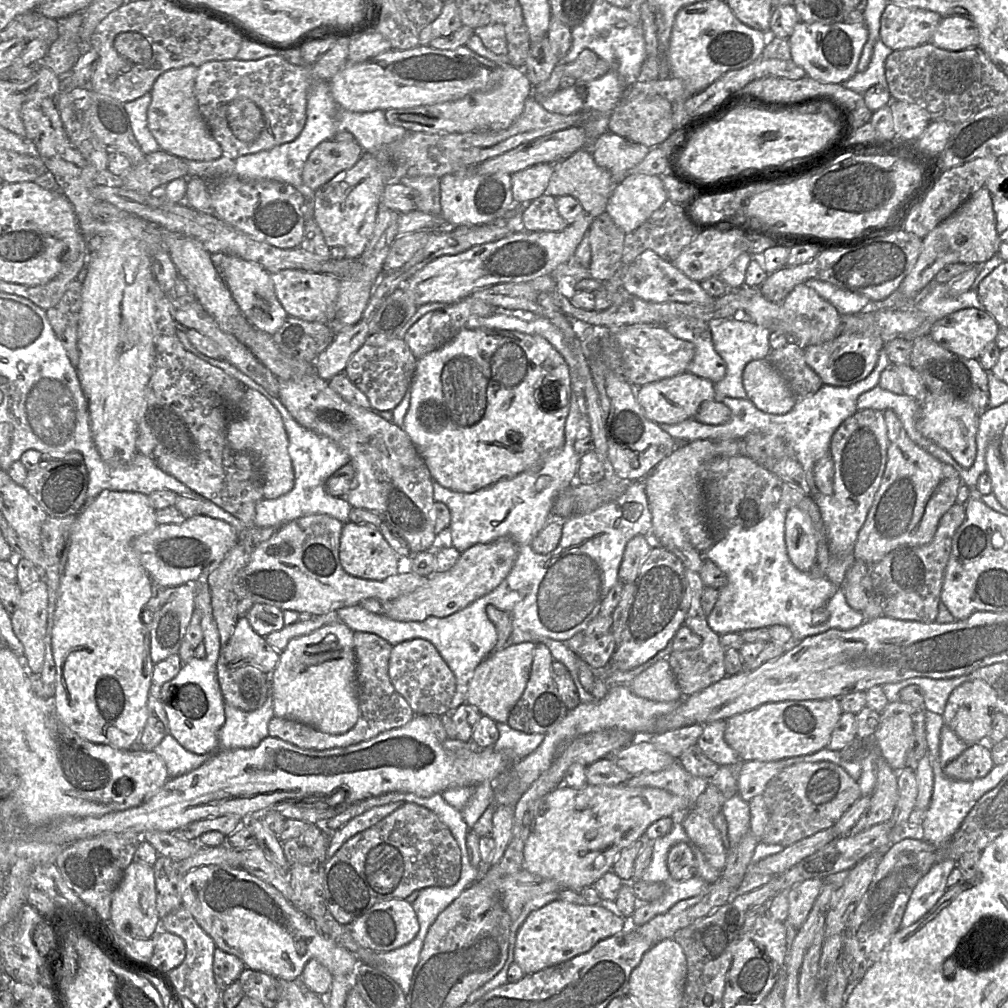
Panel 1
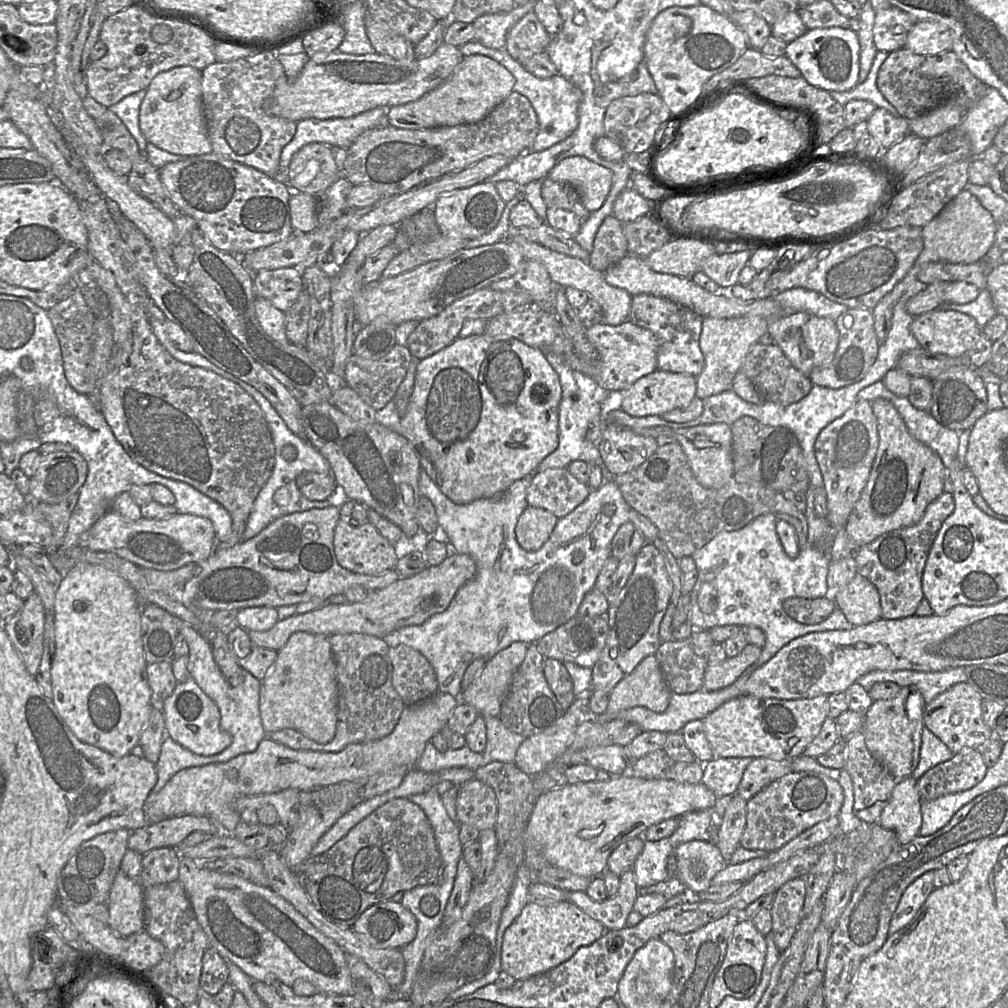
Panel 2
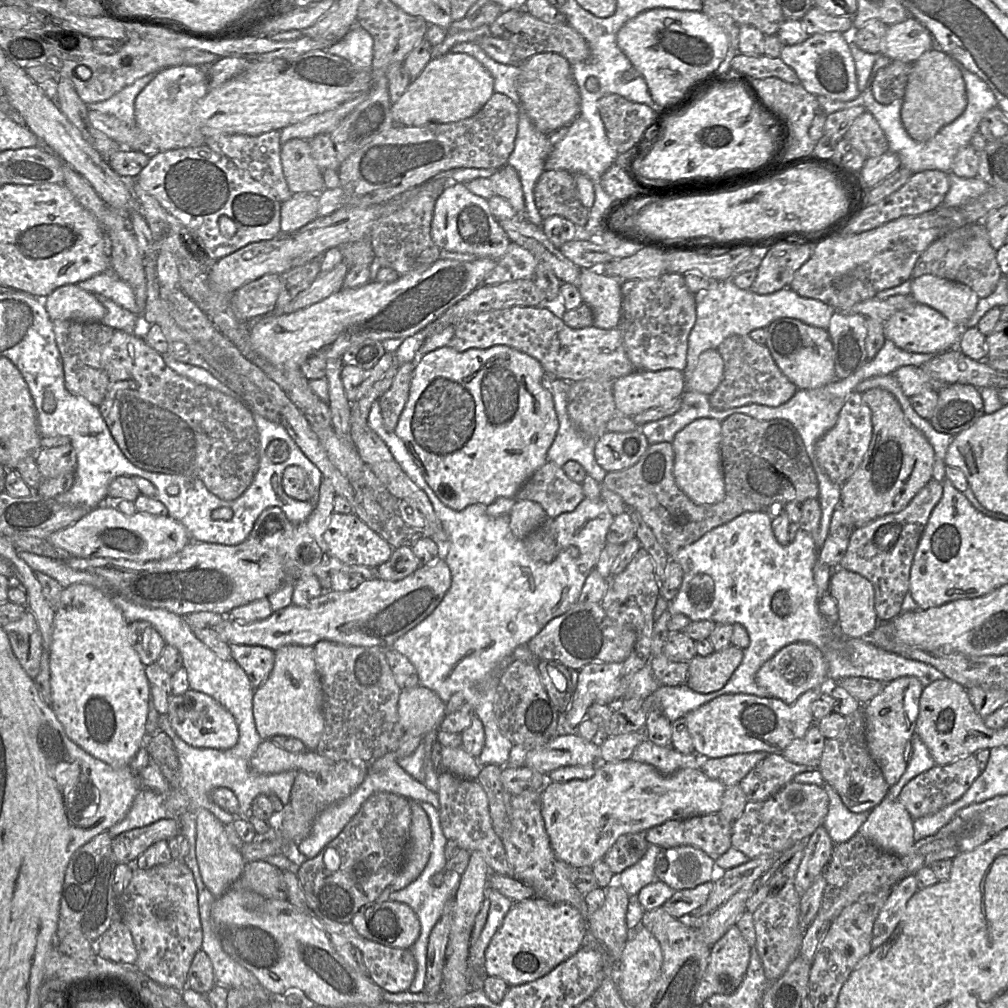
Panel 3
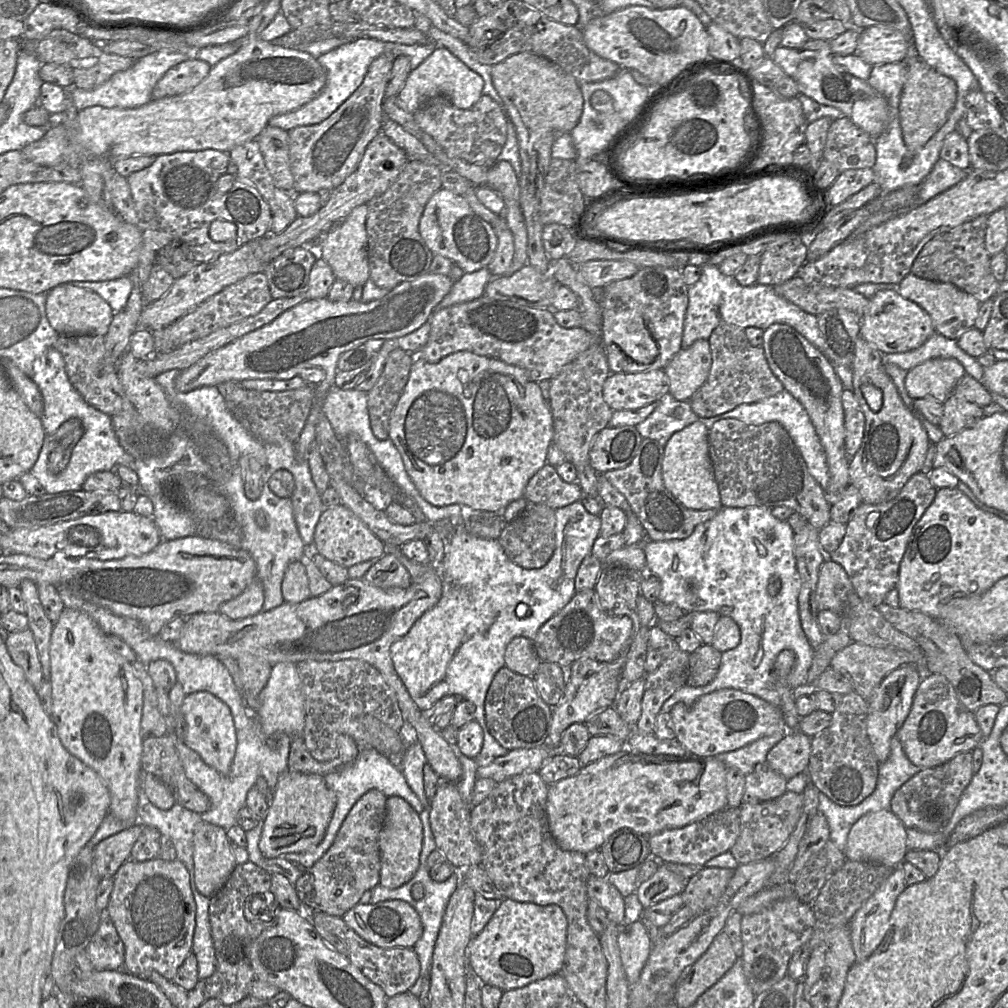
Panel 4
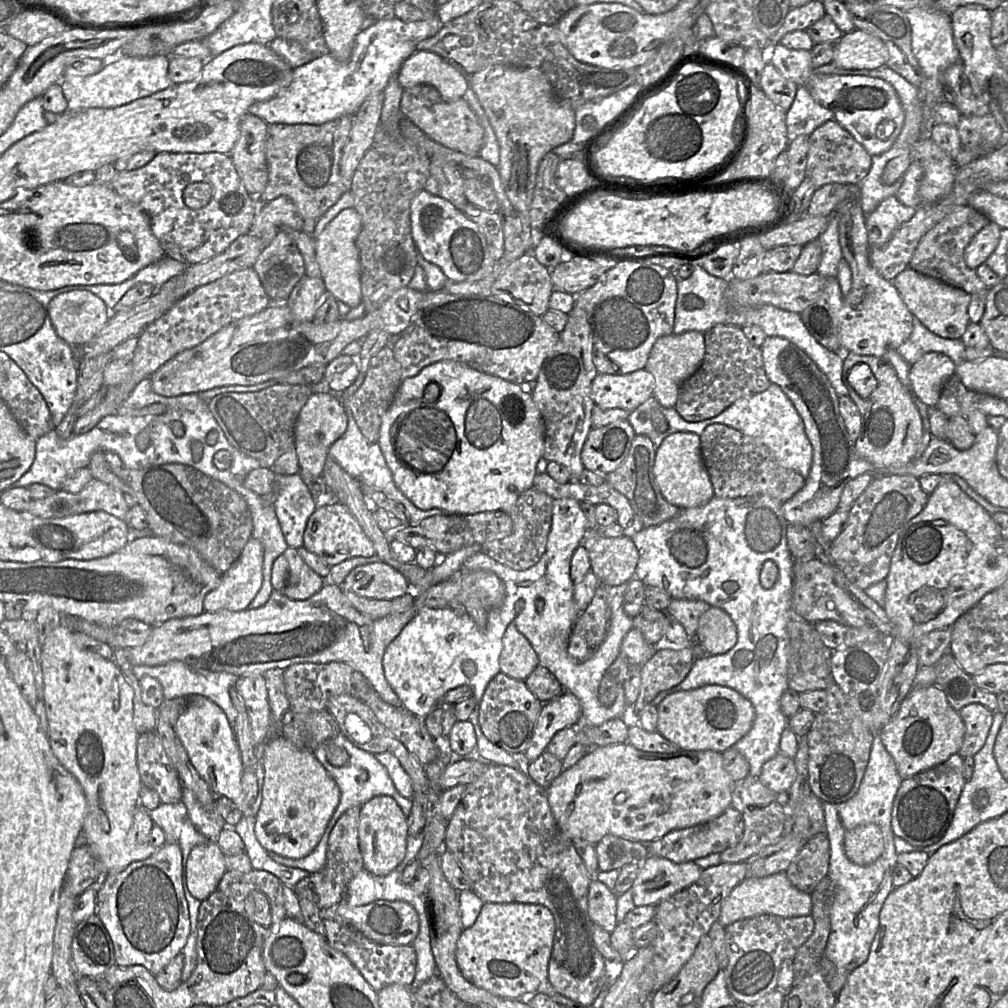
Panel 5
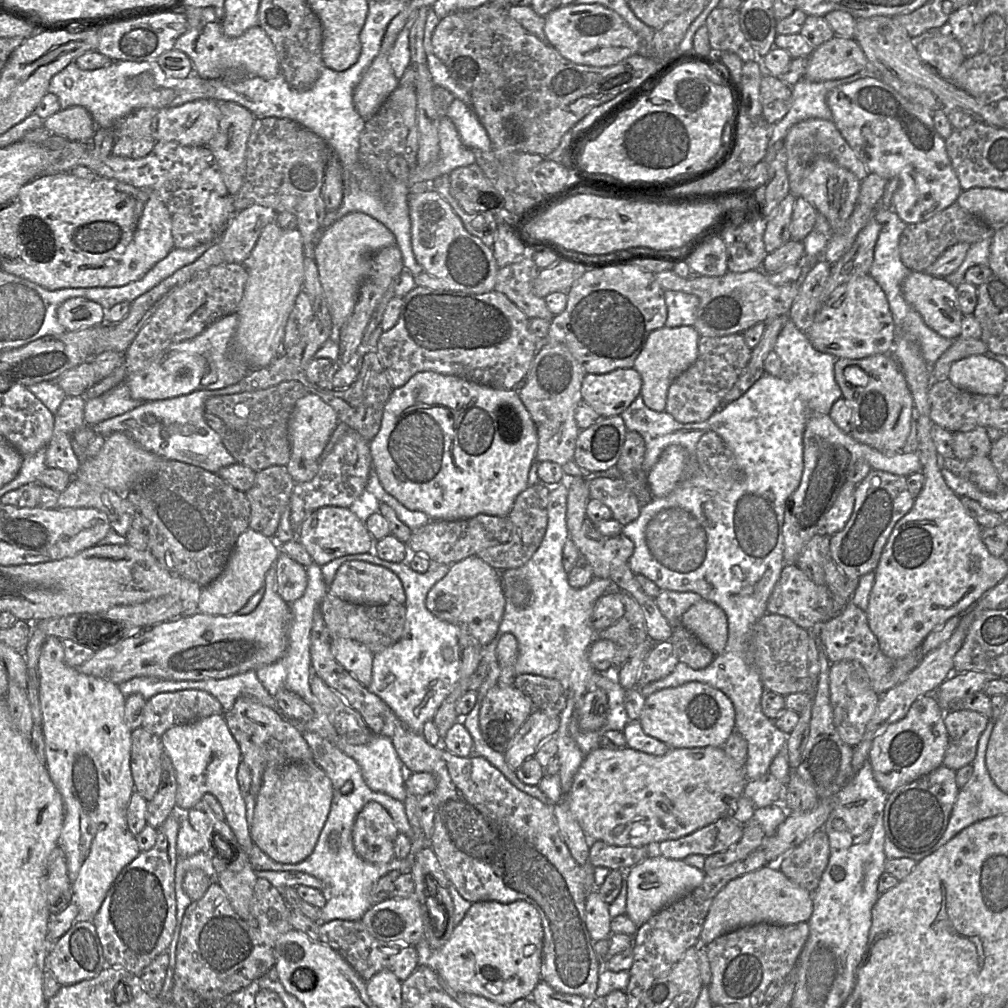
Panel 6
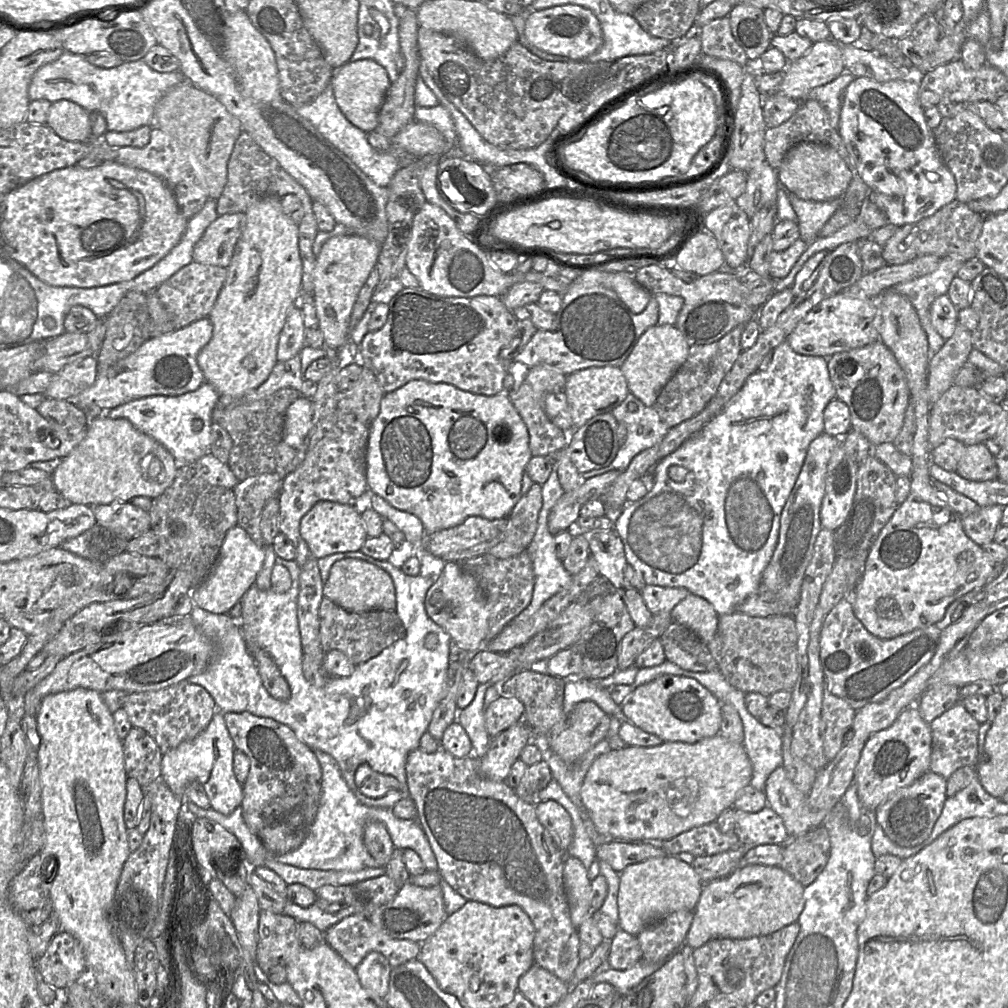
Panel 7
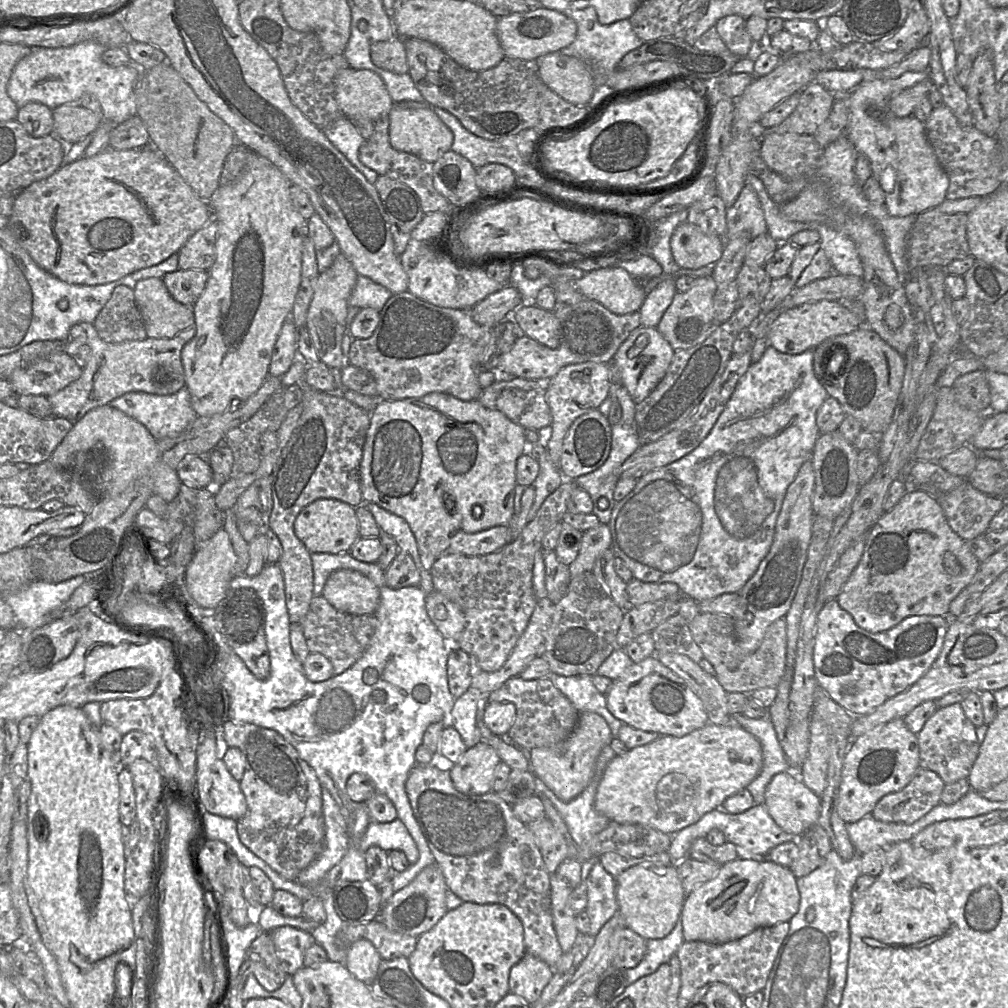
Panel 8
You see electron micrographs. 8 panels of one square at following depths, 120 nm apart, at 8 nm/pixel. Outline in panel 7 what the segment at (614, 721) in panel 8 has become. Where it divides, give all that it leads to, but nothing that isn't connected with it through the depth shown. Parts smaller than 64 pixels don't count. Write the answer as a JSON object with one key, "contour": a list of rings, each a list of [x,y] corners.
{"contour":[[[576,678],[565,681],[564,685],[564,706],[563,710],[568,715],[573,707],[581,702],[590,700],[595,702],[609,717],[614,716],[619,719],[622,723],[626,721],[620,705],[616,704],[608,692],[604,689],[604,685],[600,684],[601,679],[587,679],[587,678]]]}

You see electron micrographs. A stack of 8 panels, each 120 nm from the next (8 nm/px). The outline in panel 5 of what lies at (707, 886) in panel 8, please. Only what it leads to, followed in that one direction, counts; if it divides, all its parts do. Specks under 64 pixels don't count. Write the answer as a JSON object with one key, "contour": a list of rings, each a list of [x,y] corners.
{"contour":[[[776,873],[764,878],[746,877],[725,899],[718,921],[725,927],[732,923],[758,915],[776,915],[784,918],[811,915],[811,895],[792,885],[785,873]]]}

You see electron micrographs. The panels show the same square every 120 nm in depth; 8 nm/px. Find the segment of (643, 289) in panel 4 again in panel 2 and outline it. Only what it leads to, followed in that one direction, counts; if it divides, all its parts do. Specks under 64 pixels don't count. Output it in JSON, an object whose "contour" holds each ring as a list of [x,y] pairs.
{"contour":[[[637,294],[631,298],[629,320],[652,331],[659,339],[657,369],[697,377],[705,366],[699,346],[703,317],[693,310],[667,298],[651,294]]]}

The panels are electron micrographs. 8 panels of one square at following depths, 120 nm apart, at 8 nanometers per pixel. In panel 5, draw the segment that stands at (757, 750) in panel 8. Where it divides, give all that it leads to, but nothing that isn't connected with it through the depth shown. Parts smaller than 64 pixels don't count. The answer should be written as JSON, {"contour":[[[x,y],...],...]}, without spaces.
{"contour":[[[620,743],[607,746],[594,746],[574,766],[563,770],[547,787],[547,798],[550,809],[561,832],[569,839],[581,838],[595,846],[604,836],[615,835],[631,841],[648,844],[651,841],[663,837],[665,834],[684,828],[688,828],[723,813],[731,806],[731,795],[736,783],[723,768],[722,753],[712,750],[685,751],[677,750],[674,753],[650,753],[636,749],[629,743]]]}

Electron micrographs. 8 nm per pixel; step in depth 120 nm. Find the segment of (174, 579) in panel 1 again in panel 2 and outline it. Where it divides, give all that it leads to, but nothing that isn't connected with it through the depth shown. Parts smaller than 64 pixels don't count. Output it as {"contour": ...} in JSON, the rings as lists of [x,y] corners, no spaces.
{"contour":[[[108,510],[80,537],[79,546],[95,552],[111,552],[141,568],[159,571],[176,570],[184,565],[208,558],[216,545],[212,522],[192,514],[180,514],[154,520],[129,520]]]}

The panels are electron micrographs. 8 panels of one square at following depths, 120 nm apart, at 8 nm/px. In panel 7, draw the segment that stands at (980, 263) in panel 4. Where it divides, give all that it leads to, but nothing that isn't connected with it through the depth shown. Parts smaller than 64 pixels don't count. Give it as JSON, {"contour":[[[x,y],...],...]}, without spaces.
{"contour":[[[954,200],[929,217],[898,227],[884,245],[882,256],[890,265],[904,264],[927,255],[943,258],[958,254],[965,260],[976,258],[976,242],[983,221],[984,215],[975,213],[965,203]]]}

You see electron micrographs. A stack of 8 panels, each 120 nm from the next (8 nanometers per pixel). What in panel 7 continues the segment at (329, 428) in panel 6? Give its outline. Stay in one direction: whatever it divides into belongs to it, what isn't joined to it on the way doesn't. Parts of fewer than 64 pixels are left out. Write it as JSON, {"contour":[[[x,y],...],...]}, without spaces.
{"contour":[[[299,397],[287,409],[283,430],[285,443],[300,449],[314,425],[313,404],[310,398]]]}

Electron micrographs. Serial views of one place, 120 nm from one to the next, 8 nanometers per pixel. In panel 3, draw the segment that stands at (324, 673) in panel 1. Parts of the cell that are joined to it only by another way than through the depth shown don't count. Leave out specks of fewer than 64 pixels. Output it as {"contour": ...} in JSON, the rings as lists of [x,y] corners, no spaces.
{"contour":[[[285,645],[277,649],[271,674],[253,695],[253,716],[261,738],[291,736],[314,750],[324,730],[322,706],[323,690],[313,646]]]}

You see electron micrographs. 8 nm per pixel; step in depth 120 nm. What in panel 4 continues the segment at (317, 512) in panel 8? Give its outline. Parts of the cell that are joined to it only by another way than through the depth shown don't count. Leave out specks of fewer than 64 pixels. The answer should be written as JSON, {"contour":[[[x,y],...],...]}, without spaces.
{"contour":[[[343,504],[323,509],[311,545],[315,552],[346,568],[368,560],[379,560],[387,552],[387,545]]]}

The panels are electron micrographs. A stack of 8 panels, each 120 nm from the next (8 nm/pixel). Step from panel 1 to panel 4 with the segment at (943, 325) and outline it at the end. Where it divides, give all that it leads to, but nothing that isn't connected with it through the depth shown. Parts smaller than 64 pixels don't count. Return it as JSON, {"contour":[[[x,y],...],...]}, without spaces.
{"contour":[[[895,290],[878,291],[869,299],[869,304],[860,317],[860,336],[874,344],[882,354],[914,350],[936,333],[928,313]]]}

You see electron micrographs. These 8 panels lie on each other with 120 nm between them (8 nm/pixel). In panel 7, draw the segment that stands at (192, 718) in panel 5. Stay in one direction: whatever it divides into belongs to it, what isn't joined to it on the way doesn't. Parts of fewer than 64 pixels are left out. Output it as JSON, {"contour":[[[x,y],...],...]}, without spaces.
{"contour":[[[216,711],[207,727],[195,738],[183,741],[162,754],[161,780],[180,798],[184,798],[186,787],[191,782],[200,782],[212,809],[229,815],[242,803],[243,785],[238,782],[234,774],[233,756],[236,748],[223,714],[221,711]]]}

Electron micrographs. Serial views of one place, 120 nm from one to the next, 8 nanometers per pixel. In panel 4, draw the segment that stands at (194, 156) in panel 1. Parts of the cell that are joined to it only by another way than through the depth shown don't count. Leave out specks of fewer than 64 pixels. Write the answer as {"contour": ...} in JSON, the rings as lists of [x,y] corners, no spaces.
{"contour":[[[189,58],[163,75],[152,91],[152,99],[183,94],[202,82],[210,70],[211,66],[207,62]]]}

